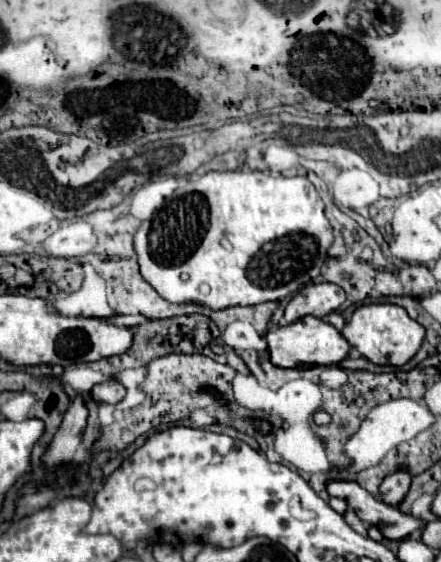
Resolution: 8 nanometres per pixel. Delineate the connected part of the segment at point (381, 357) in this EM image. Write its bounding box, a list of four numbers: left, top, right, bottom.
[341,303,425,365]

